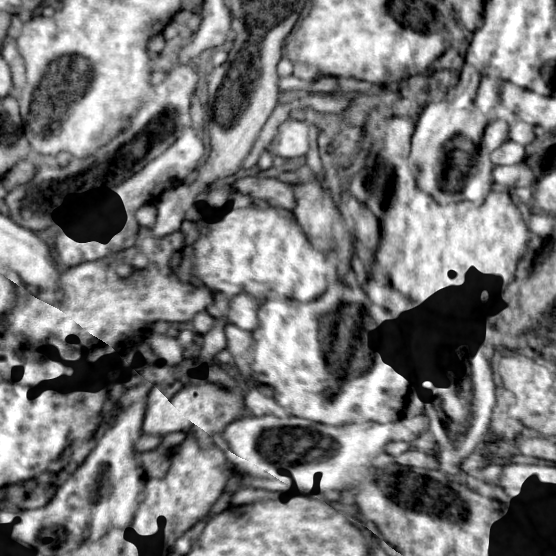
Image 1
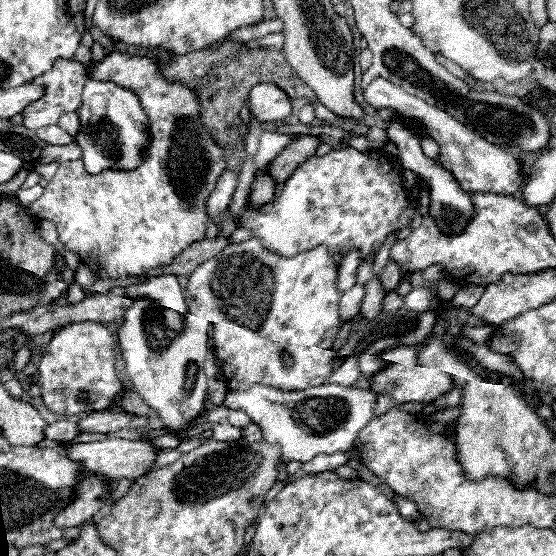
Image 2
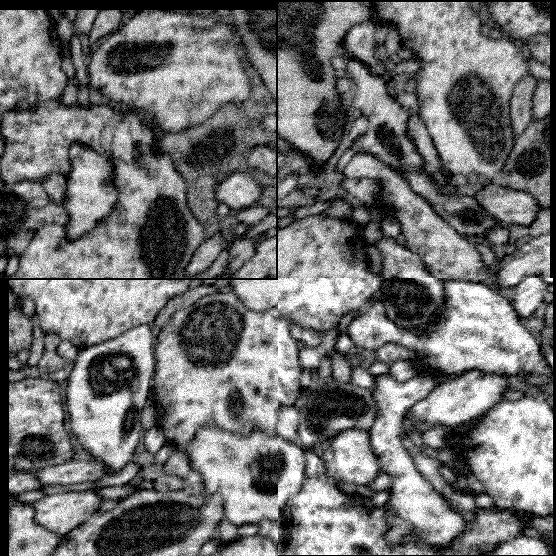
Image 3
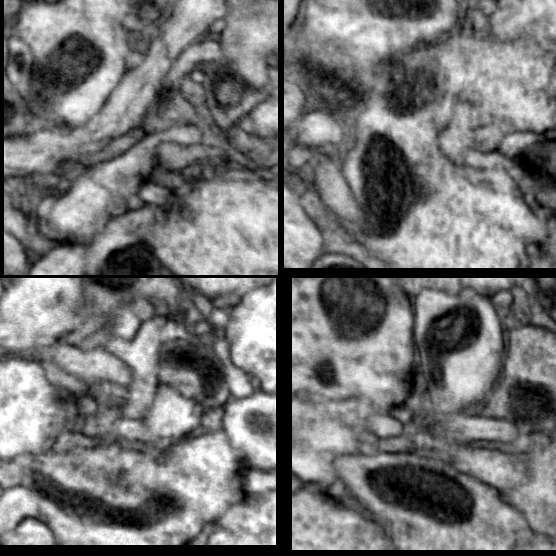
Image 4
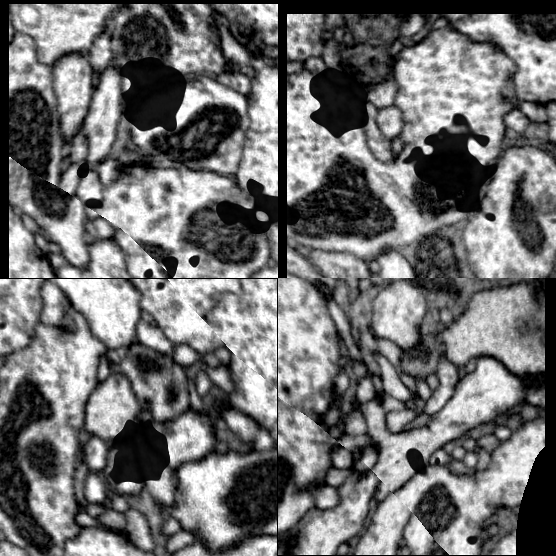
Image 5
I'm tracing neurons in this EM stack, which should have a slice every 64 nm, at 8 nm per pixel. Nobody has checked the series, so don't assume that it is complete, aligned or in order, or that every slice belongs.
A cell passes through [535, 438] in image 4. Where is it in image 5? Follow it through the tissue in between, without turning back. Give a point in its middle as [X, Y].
[99, 55]

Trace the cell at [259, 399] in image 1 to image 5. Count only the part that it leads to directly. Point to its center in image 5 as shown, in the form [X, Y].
[152, 336]

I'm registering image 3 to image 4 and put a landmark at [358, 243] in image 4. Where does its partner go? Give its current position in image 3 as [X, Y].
[200, 285]

